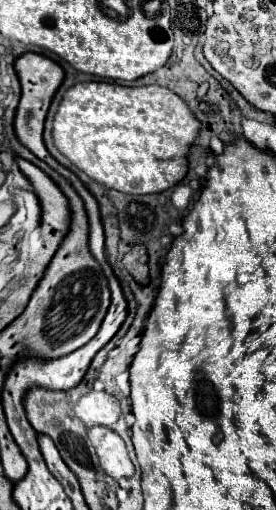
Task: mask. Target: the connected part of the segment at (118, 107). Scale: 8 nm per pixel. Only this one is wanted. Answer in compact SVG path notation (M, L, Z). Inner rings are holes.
M79 82L65 92L53 120L55 148L91 180L125 194L153 194L175 186L187 174L187 150L197 132L199 122L187 104L163 86L129 88L111 82Z

